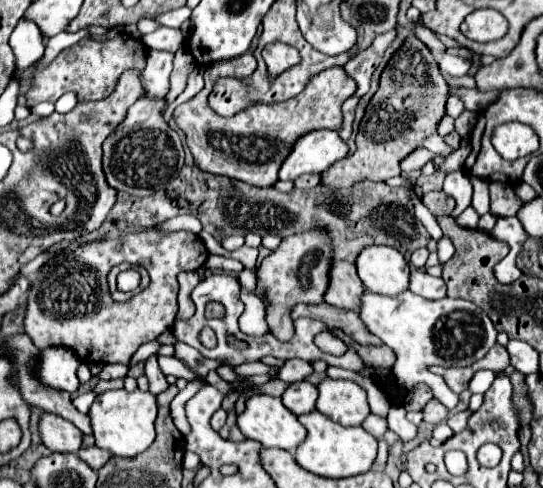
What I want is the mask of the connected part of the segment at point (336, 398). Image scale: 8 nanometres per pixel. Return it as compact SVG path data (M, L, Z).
M324 378L318 384L320 396L316 410L324 416L336 420L344 426L360 426L368 414L370 406L366 402L366 392L350 380L332 380Z

